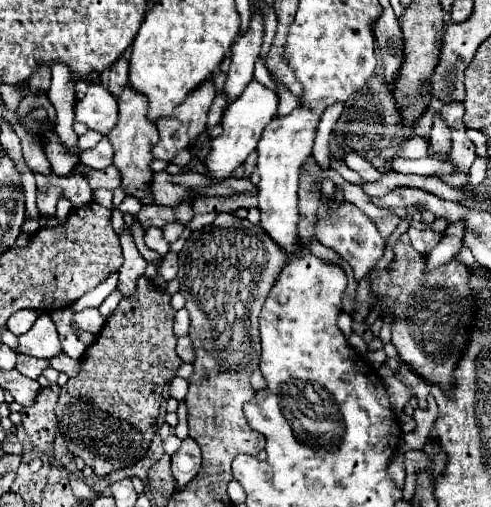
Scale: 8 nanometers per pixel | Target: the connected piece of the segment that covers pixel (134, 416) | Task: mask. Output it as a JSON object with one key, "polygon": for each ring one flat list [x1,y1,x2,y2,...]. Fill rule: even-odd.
{"polygon":[[142,275,136,293,118,303,96,341,86,349,80,373,60,389,56,405,60,433,66,447,82,457,96,475,134,465,156,435,162,389,182,365,172,331,174,313,170,295]]}

